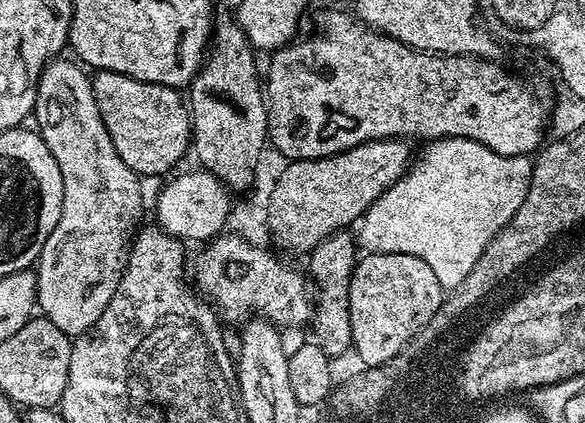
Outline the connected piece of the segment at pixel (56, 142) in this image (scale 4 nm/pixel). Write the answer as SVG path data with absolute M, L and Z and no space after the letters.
M57 57L47 63L36 86L34 127L42 141L46 141L46 149L54 153L54 161L58 161L64 200L58 225L54 225L54 233L46 237L46 245L42 245L34 270L36 301L43 318L54 321L54 325L58 325L58 329L68 336L79 337L96 326L98 317L102 317L106 305L110 305L124 276L128 250L132 248L132 241L142 223L140 214L144 211L144 195L140 192L141 176L128 168L122 157L118 157L118 149L114 149L114 141L110 141L110 133L102 121L96 95L92 92L89 72L79 62L64 58Z

